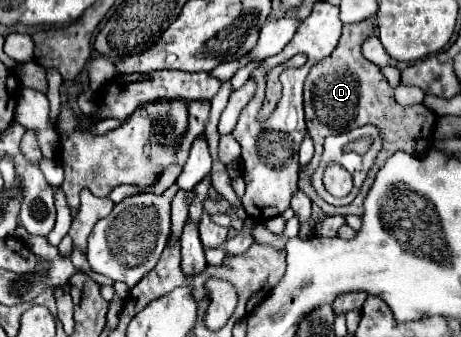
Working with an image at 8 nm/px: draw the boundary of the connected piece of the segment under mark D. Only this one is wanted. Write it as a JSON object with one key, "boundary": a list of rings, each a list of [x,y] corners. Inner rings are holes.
{"boundary":[[[363,20],[359,24],[345,24],[341,40],[333,54],[319,64],[315,64],[305,80],[305,120],[311,138],[315,140],[315,156],[305,172],[299,176],[299,190],[303,190],[317,204],[326,215],[363,215],[363,201],[370,190],[379,168],[383,162],[397,150],[405,150],[411,155],[422,156],[433,143],[433,124],[437,120],[435,112],[429,110],[425,104],[415,106],[401,106],[393,98],[393,88],[389,86],[387,78],[379,72],[379,68],[369,62],[361,54],[361,44],[367,36],[373,34],[373,20]],[[365,124],[375,124],[383,136],[383,148],[375,160],[364,181],[361,190],[354,201],[342,207],[326,203],[313,188],[311,188],[311,174],[318,168],[323,152],[323,140],[335,132],[343,132],[347,128],[359,128]]]}

